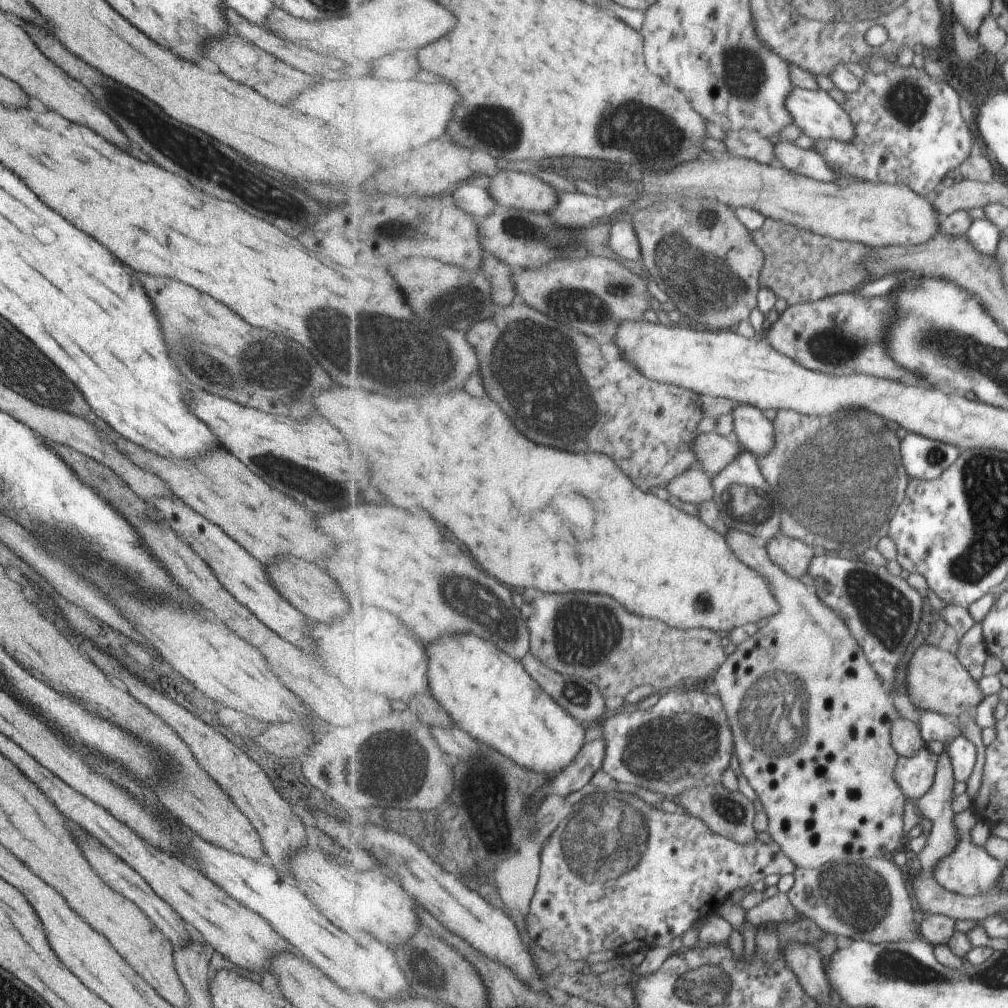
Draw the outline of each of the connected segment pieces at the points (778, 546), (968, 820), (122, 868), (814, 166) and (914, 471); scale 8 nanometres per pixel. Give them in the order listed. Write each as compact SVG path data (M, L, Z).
M779 532L779 535L767 542L766 549L773 562L789 575L801 578L803 574L808 574L808 566L815 554L811 544L784 532Z
M969 808L956 814L955 824L960 839L954 851L948 854L931 873L943 888L970 897L984 897L991 891L998 890L1004 869L1003 862L991 856L983 846L977 846L973 842L973 828L979 821L980 816Z
M81 827L74 828L74 842L82 855L87 859L95 874L116 893L133 902L135 906L149 920L153 926L172 944L173 949L182 947L190 938L183 928L182 918L166 903L163 902L150 888L146 882L126 862L123 862L116 854L106 849L93 835Z
M782 139L774 146L777 163L783 164L790 171L805 175L818 181L829 182L838 175L821 155L813 149L803 149L792 141Z
M909 433L902 441L902 458L911 478L936 479L962 453L955 445L917 433Z

